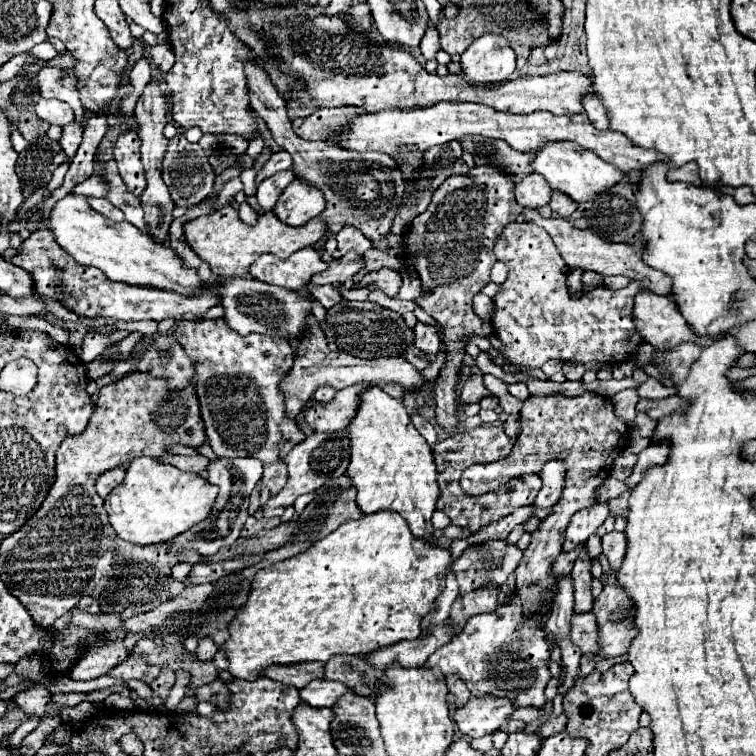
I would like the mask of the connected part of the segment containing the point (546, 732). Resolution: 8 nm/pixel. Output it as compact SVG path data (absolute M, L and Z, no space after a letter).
M562 712L560 716L546 720L546 722L542 724L542 728L540 728L540 734L538 734L538 736L544 740L544 738L550 738L550 736L554 736L554 734L560 734L560 732L564 732L564 730L566 730L566 724L568 724L568 718L566 718L566 716L564 716L564 712Z

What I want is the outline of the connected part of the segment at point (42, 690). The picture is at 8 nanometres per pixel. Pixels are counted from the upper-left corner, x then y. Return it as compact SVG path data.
M34 683L23 689L11 701L27 714L42 717L52 694L41 683Z

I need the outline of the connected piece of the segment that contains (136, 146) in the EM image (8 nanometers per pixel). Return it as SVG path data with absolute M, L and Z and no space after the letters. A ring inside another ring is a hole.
M134 130L124 132L114 144L114 160L118 164L126 190L134 196L142 196L146 188L146 176L144 166L140 162L140 138Z

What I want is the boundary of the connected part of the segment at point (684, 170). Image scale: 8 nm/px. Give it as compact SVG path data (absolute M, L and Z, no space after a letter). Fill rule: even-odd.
M688 162L682 168L670 168L666 178L670 182L688 182L688 184L694 184L694 178L698 178L698 166L694 162Z

